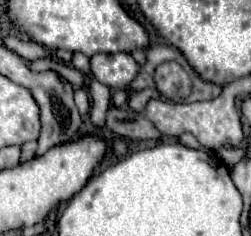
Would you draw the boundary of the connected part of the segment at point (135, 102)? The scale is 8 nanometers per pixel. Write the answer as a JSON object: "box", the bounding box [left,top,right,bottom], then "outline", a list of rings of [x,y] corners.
{"box":[130,89,160,111],"outline":[[[142,89],[142,91],[138,91],[138,93],[132,93],[132,97],[130,97],[130,107],[132,107],[134,111],[144,111],[146,103],[148,103],[150,99],[156,99],[156,97],[160,97],[156,89]]]}

